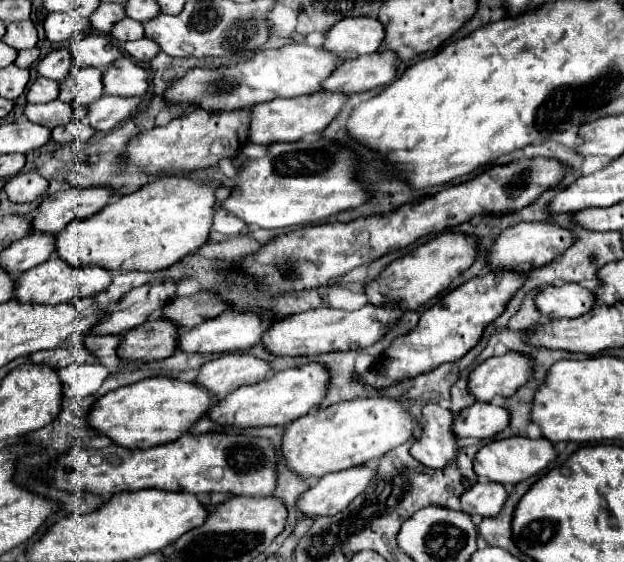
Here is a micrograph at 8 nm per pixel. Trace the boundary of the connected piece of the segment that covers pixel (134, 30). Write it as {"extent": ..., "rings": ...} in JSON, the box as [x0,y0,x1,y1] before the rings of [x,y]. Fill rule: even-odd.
{"extent":[110,17,144,43],"rings":[[[126,17],[126,19],[118,21],[118,23],[112,27],[110,35],[112,35],[116,41],[126,43],[126,41],[132,41],[132,39],[142,39],[142,37],[144,37],[144,27],[142,27],[140,21],[134,21],[134,19],[128,19],[128,17]]]}

